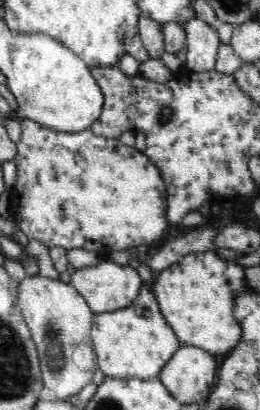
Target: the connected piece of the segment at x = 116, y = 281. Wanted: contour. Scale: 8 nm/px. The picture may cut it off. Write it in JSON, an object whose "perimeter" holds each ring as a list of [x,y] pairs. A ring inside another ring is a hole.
{"perimeter":[[[110,260],[96,265],[78,268],[70,276],[66,276],[78,294],[86,299],[87,305],[95,313],[111,313],[113,310],[130,306],[138,296],[143,285],[142,278],[136,269],[114,263]]]}

